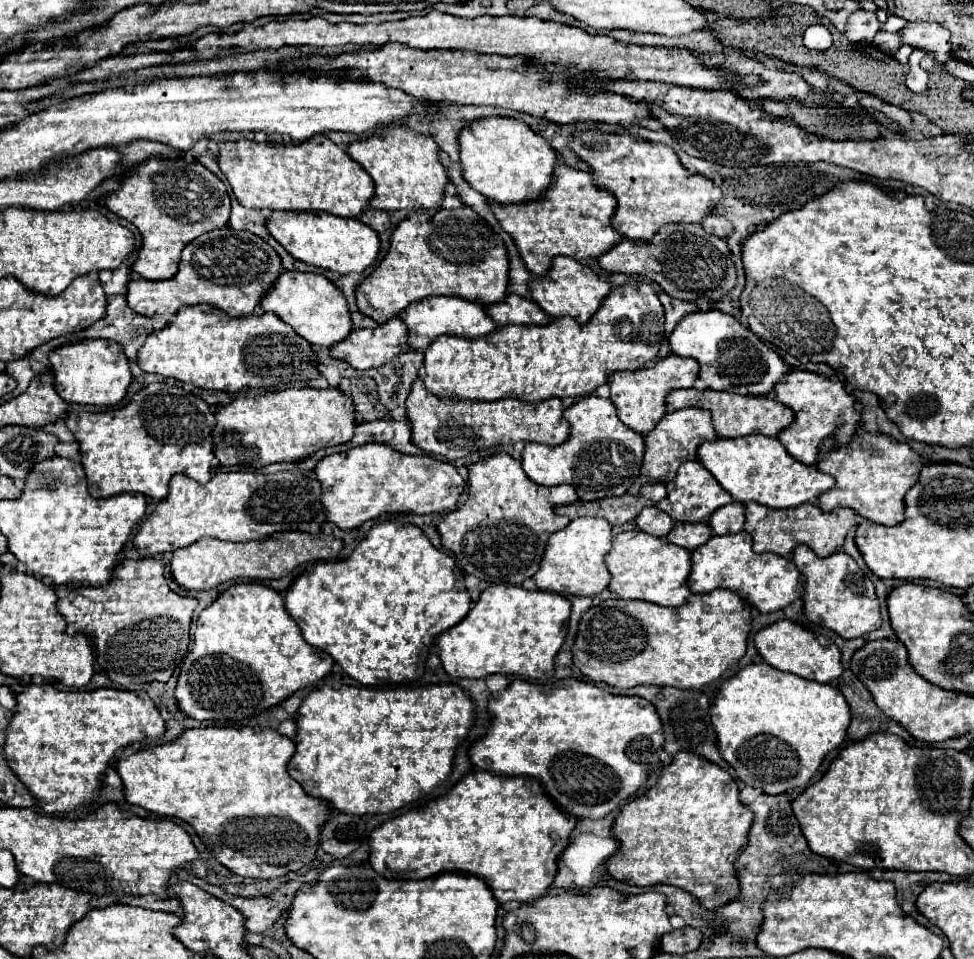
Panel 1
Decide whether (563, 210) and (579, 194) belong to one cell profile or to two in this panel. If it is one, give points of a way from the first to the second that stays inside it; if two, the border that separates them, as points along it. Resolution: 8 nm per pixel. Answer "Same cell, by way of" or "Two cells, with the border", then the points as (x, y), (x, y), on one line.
Same cell, by way of (564, 207)

